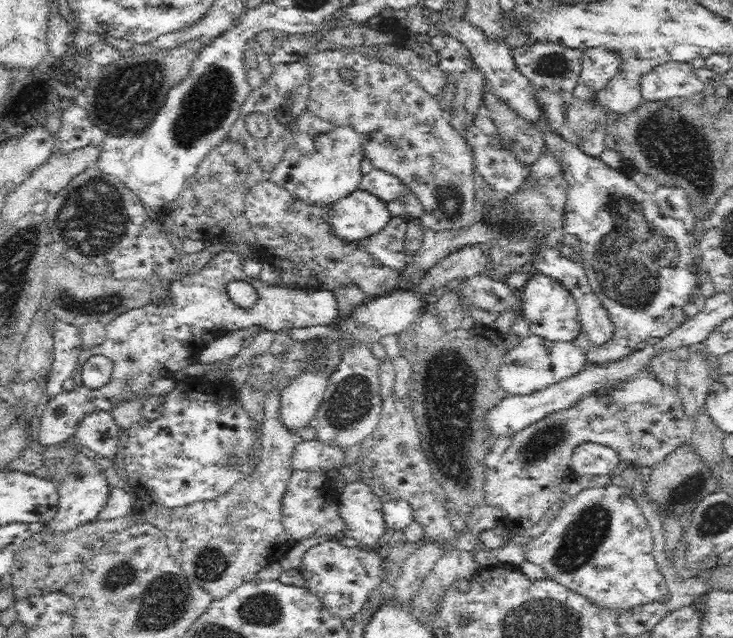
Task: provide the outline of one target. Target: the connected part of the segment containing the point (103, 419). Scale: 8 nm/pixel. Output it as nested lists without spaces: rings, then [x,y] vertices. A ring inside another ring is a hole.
[[[100,411],[85,416],[74,435],[84,446],[96,452],[103,465],[114,460],[118,452],[116,442],[118,442],[120,432],[118,432],[118,425],[114,422],[111,411]]]

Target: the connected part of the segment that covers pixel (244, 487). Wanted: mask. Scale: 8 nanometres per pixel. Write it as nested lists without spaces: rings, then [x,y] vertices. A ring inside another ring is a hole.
[[[279,392],[264,401],[266,418],[261,432],[261,455],[250,474],[231,485],[226,493],[208,501],[174,508],[174,516],[164,532],[170,555],[181,565],[188,580],[218,599],[237,586],[256,578],[263,567],[279,562],[291,545],[281,524],[281,501],[290,478],[290,450],[299,441],[278,422]]]

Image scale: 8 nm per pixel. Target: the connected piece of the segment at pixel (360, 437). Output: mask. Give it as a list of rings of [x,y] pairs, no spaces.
[[[356,345],[348,348],[342,357],[342,362],[329,376],[326,382],[322,402],[315,421],[317,434],[320,440],[333,440],[344,446],[351,446],[362,442],[374,430],[380,414],[382,398],[379,395],[379,368],[381,363],[370,352],[369,346],[358,347]]]

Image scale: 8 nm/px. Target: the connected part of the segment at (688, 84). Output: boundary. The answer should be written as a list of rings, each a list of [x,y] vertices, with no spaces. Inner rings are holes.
[[[664,63],[644,74],[640,93],[644,101],[668,100],[702,92],[704,85],[691,70],[689,63]]]

